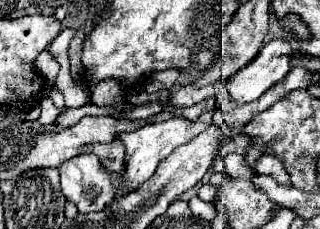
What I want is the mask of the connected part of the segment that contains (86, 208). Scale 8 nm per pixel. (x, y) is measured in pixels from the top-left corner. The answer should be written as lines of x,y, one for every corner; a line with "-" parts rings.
93,153
79,155
71,161
65,161
59,167
61,189
67,201
75,203
79,213
97,213
111,207
117,199
115,179

